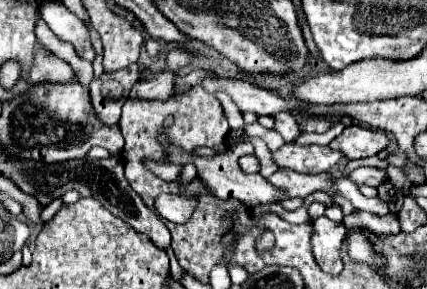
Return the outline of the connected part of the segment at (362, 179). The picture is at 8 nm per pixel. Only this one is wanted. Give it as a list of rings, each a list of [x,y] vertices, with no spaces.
[[[358,167],[354,173],[350,173],[350,181],[354,181],[356,185],[372,185],[378,187],[382,183],[386,183],[388,171],[380,169],[380,167]]]

